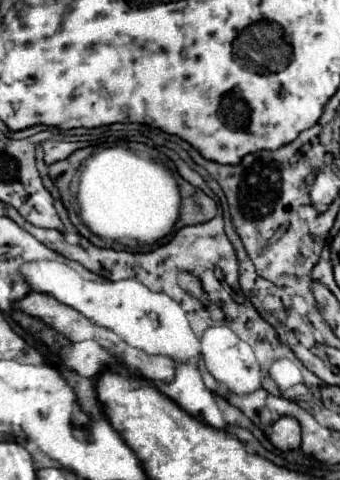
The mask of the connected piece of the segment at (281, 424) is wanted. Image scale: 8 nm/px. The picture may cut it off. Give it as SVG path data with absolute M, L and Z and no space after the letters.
M281 417L279 421L275 421L271 425L269 441L279 451L299 449L299 445L301 445L301 427L299 427L297 419L293 419L293 417Z

